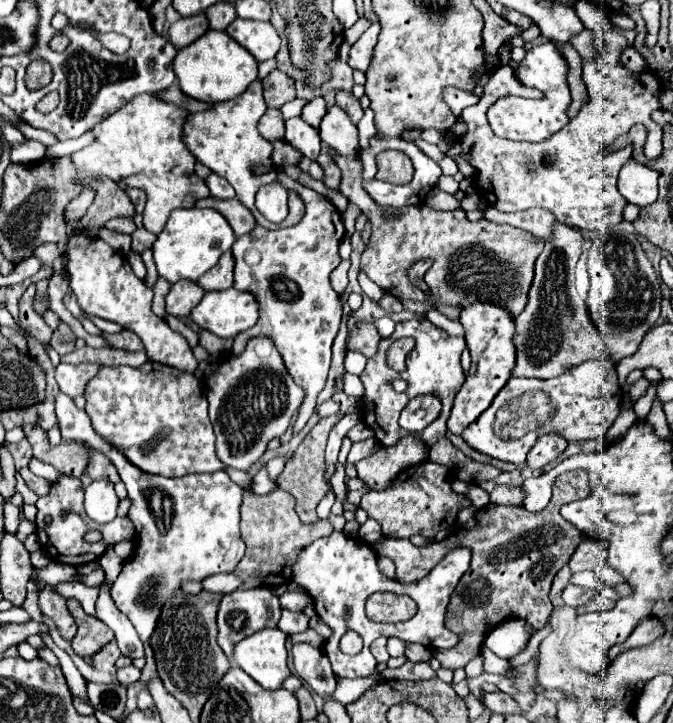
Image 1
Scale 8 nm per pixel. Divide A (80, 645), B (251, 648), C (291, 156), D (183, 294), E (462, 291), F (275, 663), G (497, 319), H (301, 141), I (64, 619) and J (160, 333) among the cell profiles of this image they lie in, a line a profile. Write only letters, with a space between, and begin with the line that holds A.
A
B F
C
D
E
G
H
I
J

